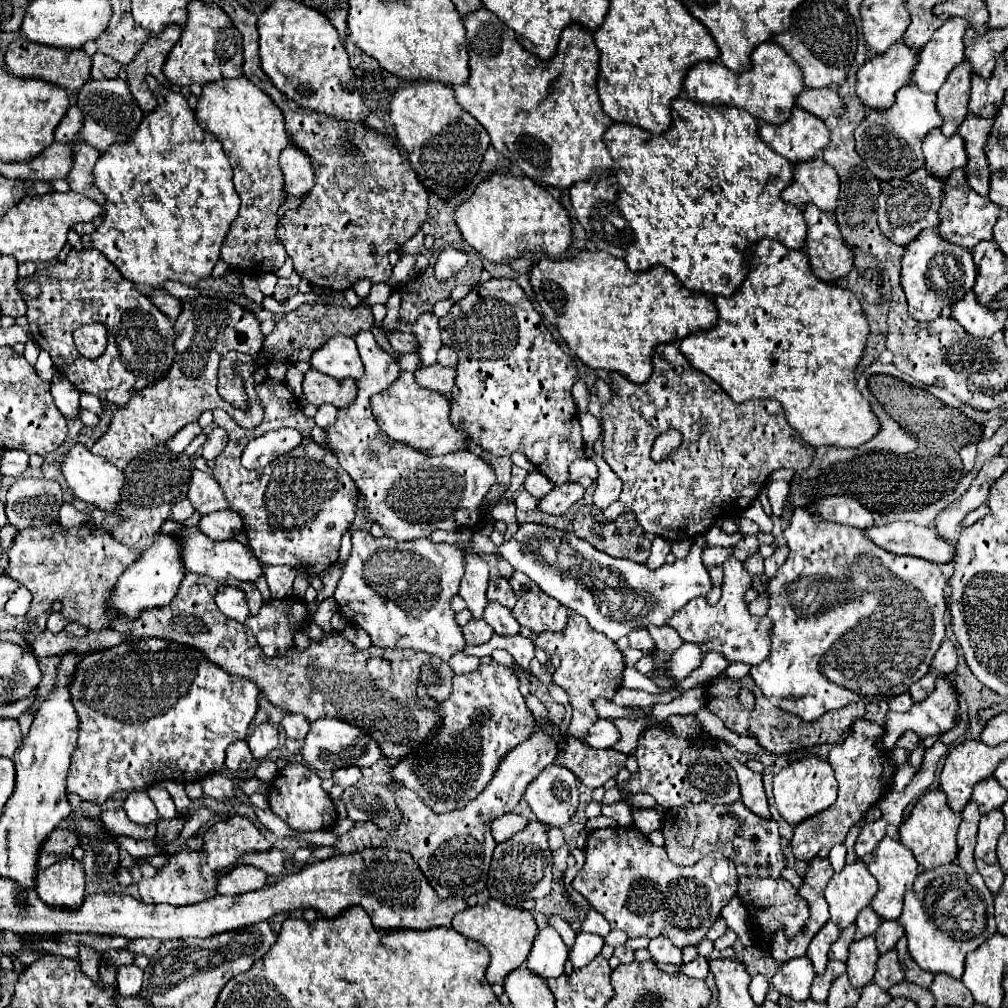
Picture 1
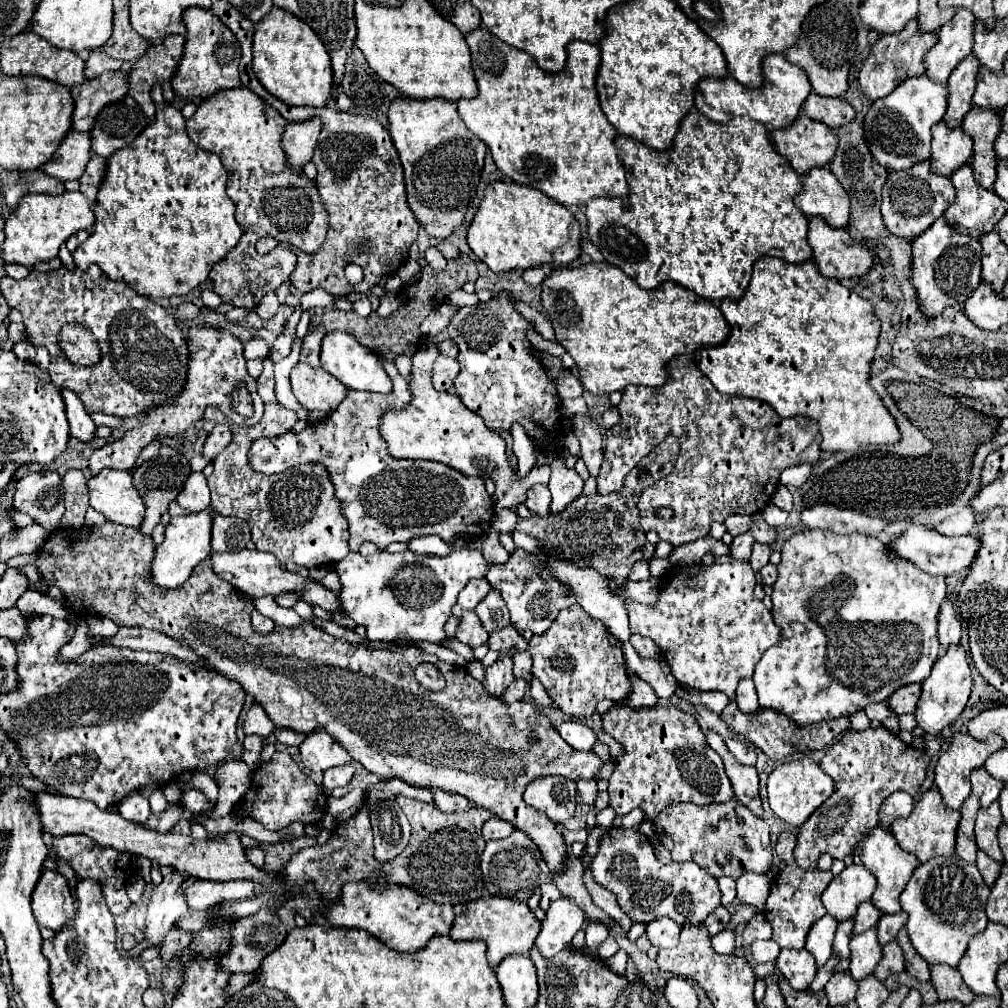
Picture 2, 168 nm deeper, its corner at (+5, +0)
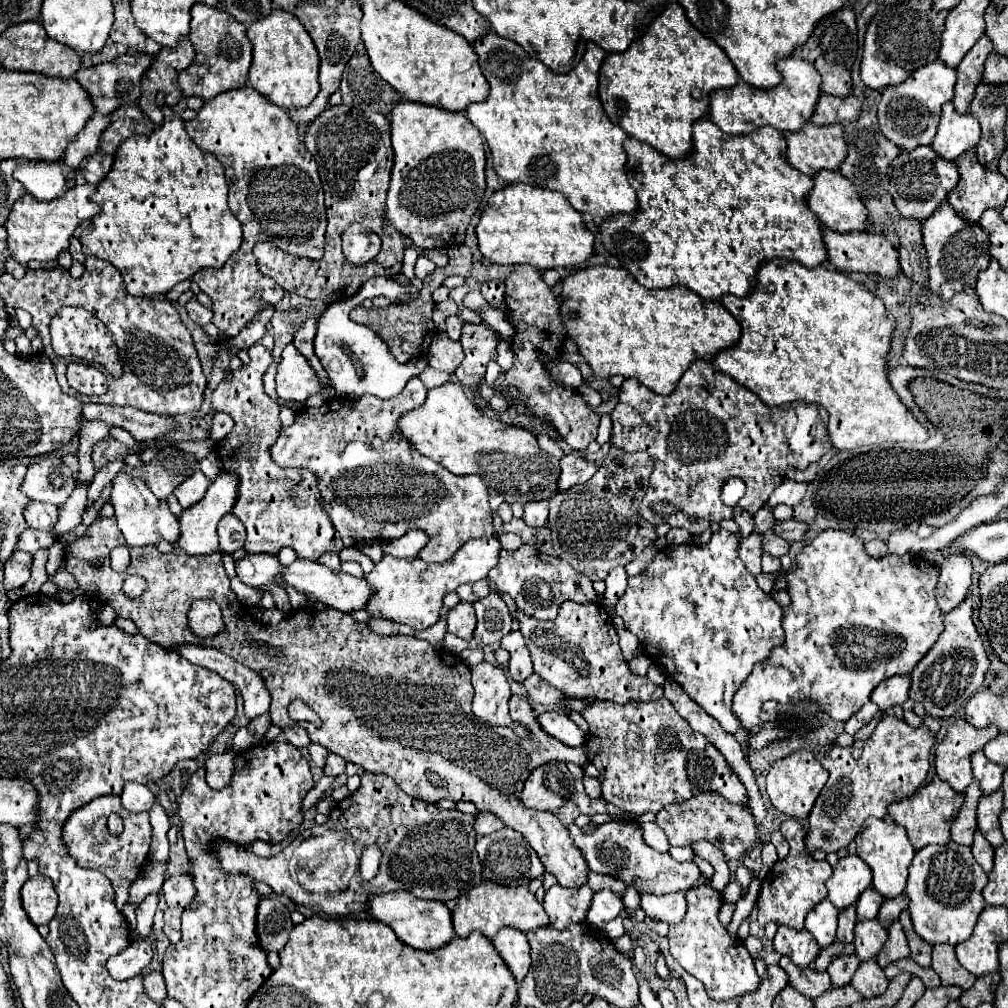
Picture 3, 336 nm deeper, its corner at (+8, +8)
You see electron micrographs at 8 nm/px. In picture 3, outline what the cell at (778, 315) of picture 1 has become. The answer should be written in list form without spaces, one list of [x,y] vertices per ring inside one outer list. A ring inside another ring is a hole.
[[[774,258],[760,268],[760,274],[772,272],[772,280],[778,280],[778,284],[772,282],[770,288],[770,280],[764,278],[750,296],[736,298],[728,294],[720,300],[740,322],[742,338],[738,342],[738,350],[724,350],[716,354],[714,366],[738,384],[756,392],[768,406],[782,406],[796,400],[824,406],[830,414],[828,434],[832,446],[838,450],[878,447],[883,442],[898,444],[928,440],[928,430],[902,404],[888,380],[886,364],[896,320],[890,316],[884,302],[864,284],[824,266],[808,270],[796,260]]]

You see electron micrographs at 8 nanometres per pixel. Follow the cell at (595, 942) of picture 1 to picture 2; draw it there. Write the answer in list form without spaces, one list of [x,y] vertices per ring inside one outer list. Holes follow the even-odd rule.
[[[589,922],[585,928],[585,948],[597,950],[607,936],[609,936],[609,930],[603,922]]]

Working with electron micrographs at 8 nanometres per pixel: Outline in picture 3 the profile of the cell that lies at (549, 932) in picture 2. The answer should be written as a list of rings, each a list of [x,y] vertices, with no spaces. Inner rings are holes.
[[[554,884],[552,888],[548,888],[542,904],[550,916],[550,926],[564,930],[572,922],[584,922],[592,896],[594,892],[588,886],[562,888],[560,884]]]

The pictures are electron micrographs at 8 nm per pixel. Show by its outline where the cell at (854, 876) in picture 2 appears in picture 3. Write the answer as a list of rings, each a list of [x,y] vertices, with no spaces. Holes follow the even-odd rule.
[[[848,854],[838,860],[838,864],[834,866],[834,874],[826,882],[828,898],[838,910],[848,908],[858,900],[862,890],[870,886],[870,882],[872,874],[868,864],[864,864],[860,856]]]

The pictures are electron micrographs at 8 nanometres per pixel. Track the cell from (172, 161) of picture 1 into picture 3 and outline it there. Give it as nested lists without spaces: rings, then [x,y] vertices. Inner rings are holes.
[[[180,116],[166,118],[164,124],[146,136],[132,136],[118,152],[114,168],[100,182],[92,200],[102,202],[102,212],[92,220],[92,228],[80,238],[84,254],[110,260],[126,284],[130,296],[168,294],[178,282],[188,280],[202,268],[220,268],[240,248],[242,228],[232,216],[228,202],[228,184],[224,166],[216,156],[202,152],[186,134]]]

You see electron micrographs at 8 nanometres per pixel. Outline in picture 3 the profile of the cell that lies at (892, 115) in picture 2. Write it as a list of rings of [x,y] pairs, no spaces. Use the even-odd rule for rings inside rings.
[[[936,60],[912,72],[912,76],[908,76],[908,80],[904,80],[902,84],[884,88],[882,102],[878,104],[878,120],[884,136],[894,144],[900,144],[902,150],[914,150],[916,146],[932,144],[942,106],[944,102],[950,102],[954,98],[954,84],[956,70],[942,60]]]

